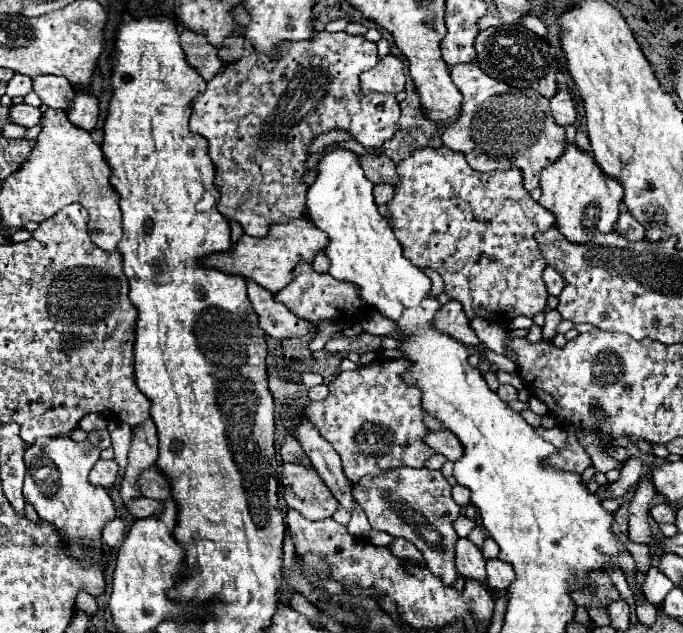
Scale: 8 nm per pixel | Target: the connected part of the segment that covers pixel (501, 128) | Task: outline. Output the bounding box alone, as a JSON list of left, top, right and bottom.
[442,62,564,192]

